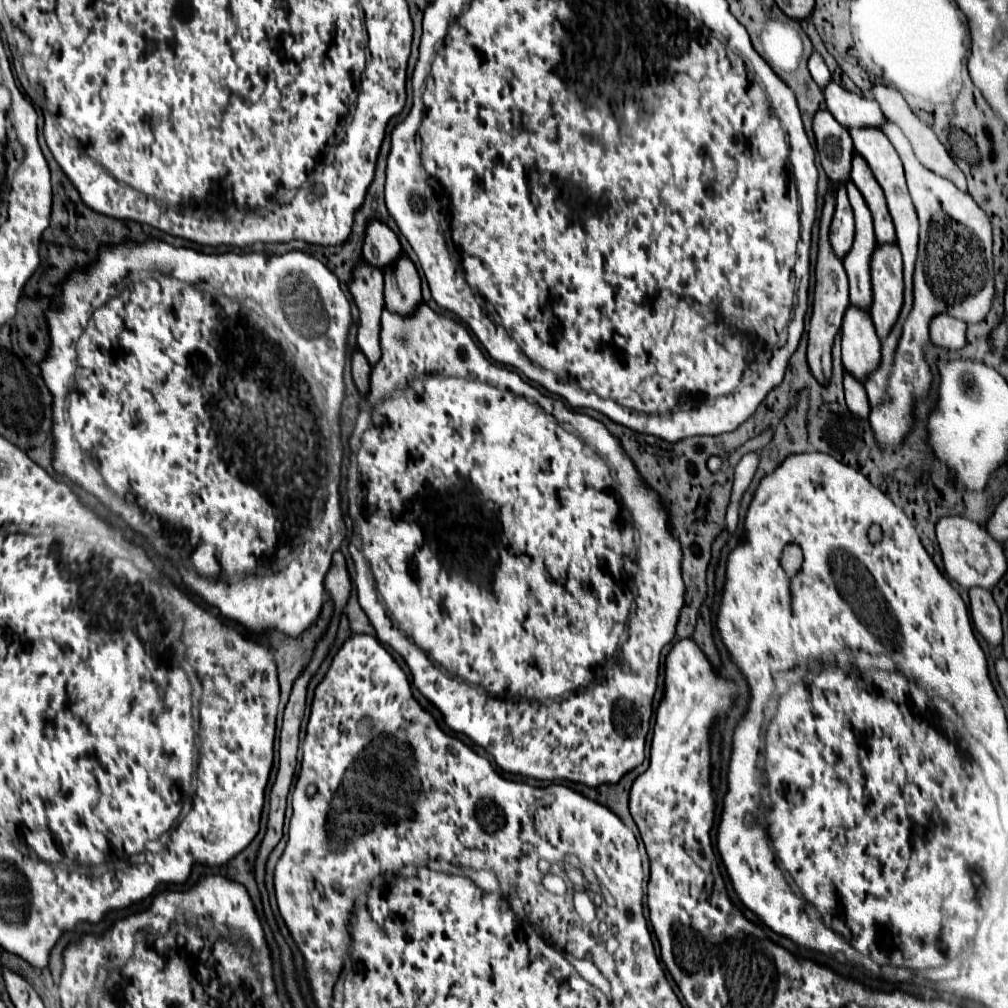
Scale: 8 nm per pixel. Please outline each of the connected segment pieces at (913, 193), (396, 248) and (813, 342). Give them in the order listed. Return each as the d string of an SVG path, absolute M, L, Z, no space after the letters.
M892 121L882 123L884 135L898 151L910 197L914 201L920 221L918 259L914 271L914 307L904 321L902 337L898 341L890 381L886 387L888 401L870 409L868 421L876 439L886 447L900 443L912 425L912 403L916 397L926 395L932 383L932 373L924 361L924 345L928 341L930 319L938 313L948 313L964 323L978 323L986 317L994 297L994 269L992 269L992 225L976 201L958 191L952 181L928 171L912 153L910 141Z
M372 219L366 225L366 237L364 237L364 249L362 249L362 259L378 269L388 267L394 259L398 259L402 253L400 241L396 233L382 221Z
M824 205L824 215L820 217L820 241L818 241L818 259L816 259L816 291L814 291L814 313L810 319L810 341L808 341L808 365L814 373L814 377L826 385L832 373L832 357L830 357L830 349L832 349L832 341L840 329L844 311L846 311L846 303L850 305L850 301L846 301L848 295L848 277L846 271L842 267L842 261L838 261L838 257L832 251L832 245L828 241L828 229L830 229L830 221L834 215L834 205Z

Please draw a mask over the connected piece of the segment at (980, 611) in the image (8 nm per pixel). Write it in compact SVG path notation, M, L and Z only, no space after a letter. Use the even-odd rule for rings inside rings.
M982 587L970 589L970 615L972 615L974 627L986 639L986 643L990 645L1002 643L1002 637L1004 637L1002 615L988 589L982 589Z

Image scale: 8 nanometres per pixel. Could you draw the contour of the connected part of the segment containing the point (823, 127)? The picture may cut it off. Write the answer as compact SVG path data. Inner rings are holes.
M818 111L812 119L812 131L828 179L834 183L846 181L850 177L850 161L854 151L848 129L842 129L842 125L838 125L828 111Z

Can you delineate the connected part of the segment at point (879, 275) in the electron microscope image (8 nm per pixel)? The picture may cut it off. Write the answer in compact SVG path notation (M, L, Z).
M894 243L876 245L870 259L872 277L872 305L870 317L876 325L876 333L884 339L898 319L902 307L902 257Z

